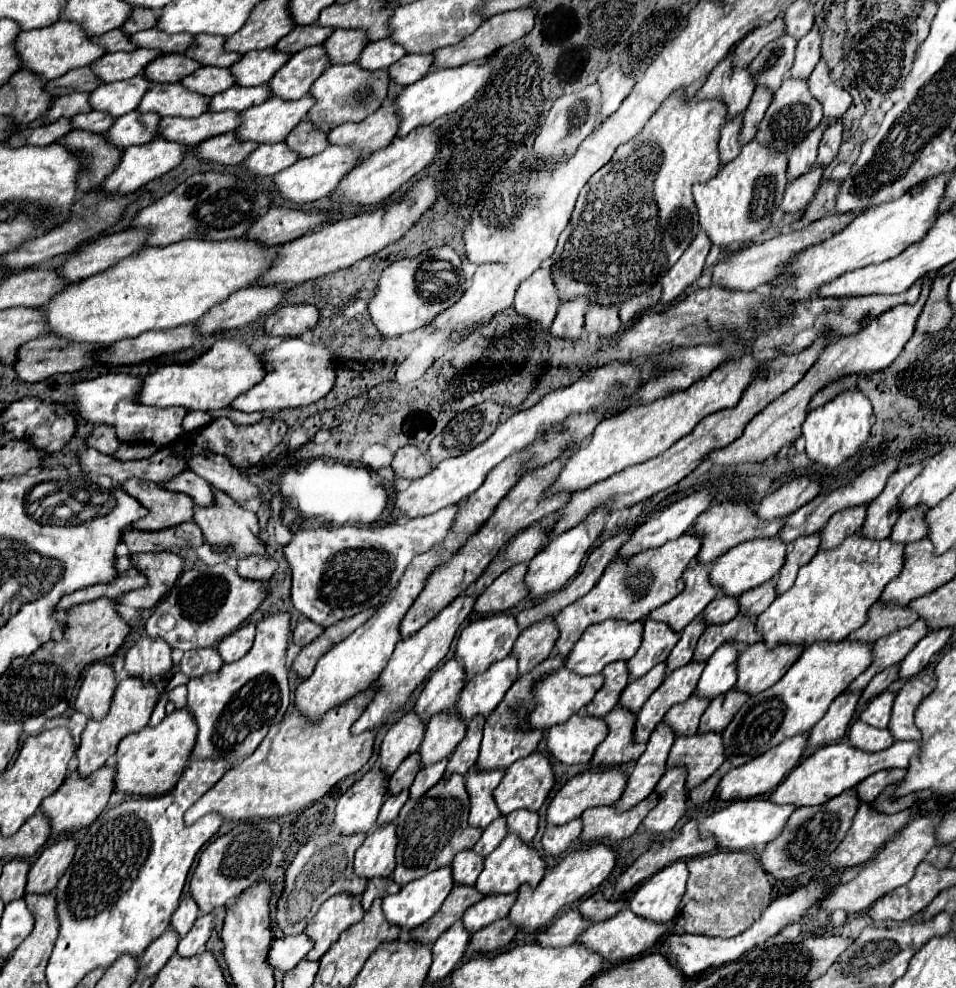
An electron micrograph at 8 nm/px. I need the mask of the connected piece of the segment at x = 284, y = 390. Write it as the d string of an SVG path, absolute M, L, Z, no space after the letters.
M298 337L284 339L278 347L264 351L262 361L268 371L266 377L250 391L240 395L240 399L234 399L230 407L240 409L244 413L254 413L254 411L276 413L288 407L302 407L322 399L334 387L334 381L336 381L334 353L324 341L306 343Z

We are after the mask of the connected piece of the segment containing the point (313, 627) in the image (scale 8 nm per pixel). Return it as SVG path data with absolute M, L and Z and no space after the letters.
M302 617L292 635L294 635L294 641L304 647L304 645L312 643L314 639L318 639L322 633L324 633L324 627L320 627L318 623L312 623L308 617Z

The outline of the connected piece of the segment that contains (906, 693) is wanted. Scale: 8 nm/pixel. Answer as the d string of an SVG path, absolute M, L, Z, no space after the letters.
M910 679L898 691L894 707L892 707L892 719L888 725L894 739L900 739L900 741L908 741L908 739L920 741L922 739L920 729L914 723L914 713L916 713L918 703L926 699L930 693L932 693L932 687L922 683L920 679Z

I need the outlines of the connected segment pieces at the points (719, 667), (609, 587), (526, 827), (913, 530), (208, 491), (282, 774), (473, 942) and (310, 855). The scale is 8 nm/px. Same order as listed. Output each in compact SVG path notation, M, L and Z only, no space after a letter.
M724 643L716 649L716 653L706 661L698 687L694 691L696 697L706 697L712 701L718 695L724 695L736 683L736 659L738 659L738 645Z
M684 533L676 541L664 543L658 549L642 551L642 553L634 555L632 559L628 559L626 563L622 563L622 561L610 563L590 593L586 593L584 597L580 597L576 603L568 605L554 617L560 637L556 639L552 655L568 657L574 643L580 639L580 635L592 623L600 623L606 619L640 621L650 611L668 603L674 595L680 593L680 589L682 589L680 575L686 569L686 565L696 557L698 549L700 549L700 539L694 537L692 533Z
M514 811L506 817L510 833L516 833L524 843L530 843L538 829L538 813L532 811Z
M912 507L910 511L902 511L888 537L890 543L908 545L908 543L924 539L928 533L928 527L922 521L924 513L926 513L926 507Z
M184 471L182 475L178 475L176 479L172 479L164 487L170 489L170 491L180 491L180 493L190 495L194 499L194 503L202 505L202 507L210 507L212 503L216 503L212 485L208 485L206 479L202 479L194 471Z
M366 689L348 703L328 711L318 725L310 725L304 717L296 715L296 711L284 715L280 723L270 727L250 757L228 769L224 777L186 811L184 823L192 825L208 813L218 813L224 821L246 821L252 817L278 819L320 799L340 779L362 769L372 755L374 731L356 737L350 735L350 725L360 717L370 699L372 691Z
M508 919L494 921L492 925L486 925L484 929L470 935L468 951L482 955L482 953L494 953L508 945L514 939L514 925L508 923Z
M336 831L326 835L318 835L316 839L308 841L298 849L292 863L284 875L284 889L276 905L276 927L282 935L298 935L306 929L308 921L316 915L320 905L338 893L348 893L352 897L360 897L366 889L366 881L352 873L352 861L356 849L364 843L366 835L356 833L342 837Z

